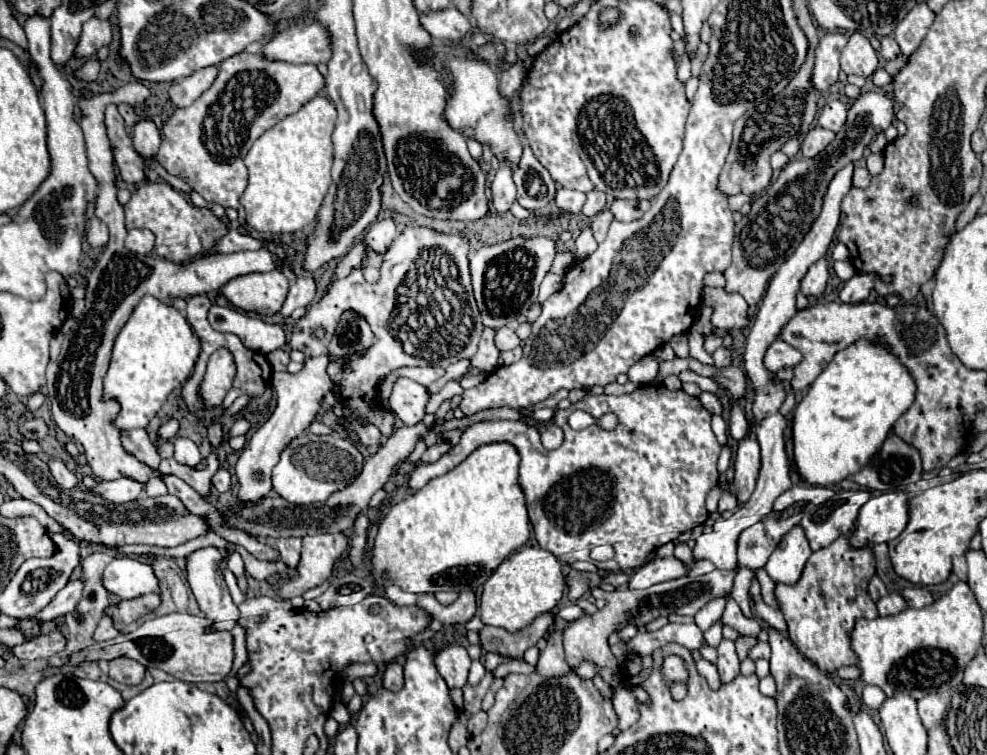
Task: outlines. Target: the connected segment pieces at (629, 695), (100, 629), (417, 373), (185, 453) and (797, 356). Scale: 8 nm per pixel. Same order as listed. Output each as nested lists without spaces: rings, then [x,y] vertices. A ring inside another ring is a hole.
[[[618,686],[614,690],[614,708],[618,712],[618,728],[628,730],[639,719],[638,701],[631,689],[626,686]]]
[[[104,616],[104,618],[98,622],[96,630],[94,630],[94,640],[96,640],[96,642],[100,642],[100,640],[110,640],[110,638],[116,638],[116,636],[118,636],[118,630],[114,628],[112,620],[110,620],[108,616]]]
[[[406,366],[406,368],[394,370],[392,376],[406,376],[406,378],[412,378],[414,382],[418,382],[422,386],[430,386],[440,376],[444,376],[444,368],[408,368]]]
[[[176,438],[174,440],[174,460],[196,468],[202,462],[202,456],[198,448],[194,448],[194,442],[190,438]]]
[[[776,340],[776,342],[768,348],[768,352],[766,352],[766,356],[764,356],[764,366],[766,366],[770,372],[776,374],[780,368],[794,368],[800,360],[802,360],[802,354],[800,354],[796,348],[792,348],[792,346],[786,344],[784,340]]]

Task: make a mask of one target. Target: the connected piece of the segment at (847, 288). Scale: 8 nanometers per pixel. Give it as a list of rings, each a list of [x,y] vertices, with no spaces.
[[[856,272],[848,282],[844,282],[844,286],[840,290],[840,300],[846,304],[864,302],[874,288],[874,280],[876,280],[876,274],[872,274],[872,272],[870,274]]]

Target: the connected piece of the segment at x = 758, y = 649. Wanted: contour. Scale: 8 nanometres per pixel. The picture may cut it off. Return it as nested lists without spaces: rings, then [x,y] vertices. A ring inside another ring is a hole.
[[[756,642],[756,646],[752,646],[748,650],[748,658],[752,658],[752,660],[758,660],[758,658],[768,660],[770,658],[770,646],[766,642]]]

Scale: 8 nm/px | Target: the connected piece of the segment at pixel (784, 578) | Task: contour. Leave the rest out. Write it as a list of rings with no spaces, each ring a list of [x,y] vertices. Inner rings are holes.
[[[794,526],[778,542],[776,550],[772,552],[772,556],[764,568],[774,582],[794,584],[800,578],[802,568],[804,568],[806,560],[810,558],[810,554],[812,554],[812,550],[808,546],[808,540],[804,538],[804,530],[800,530],[800,526]]]

